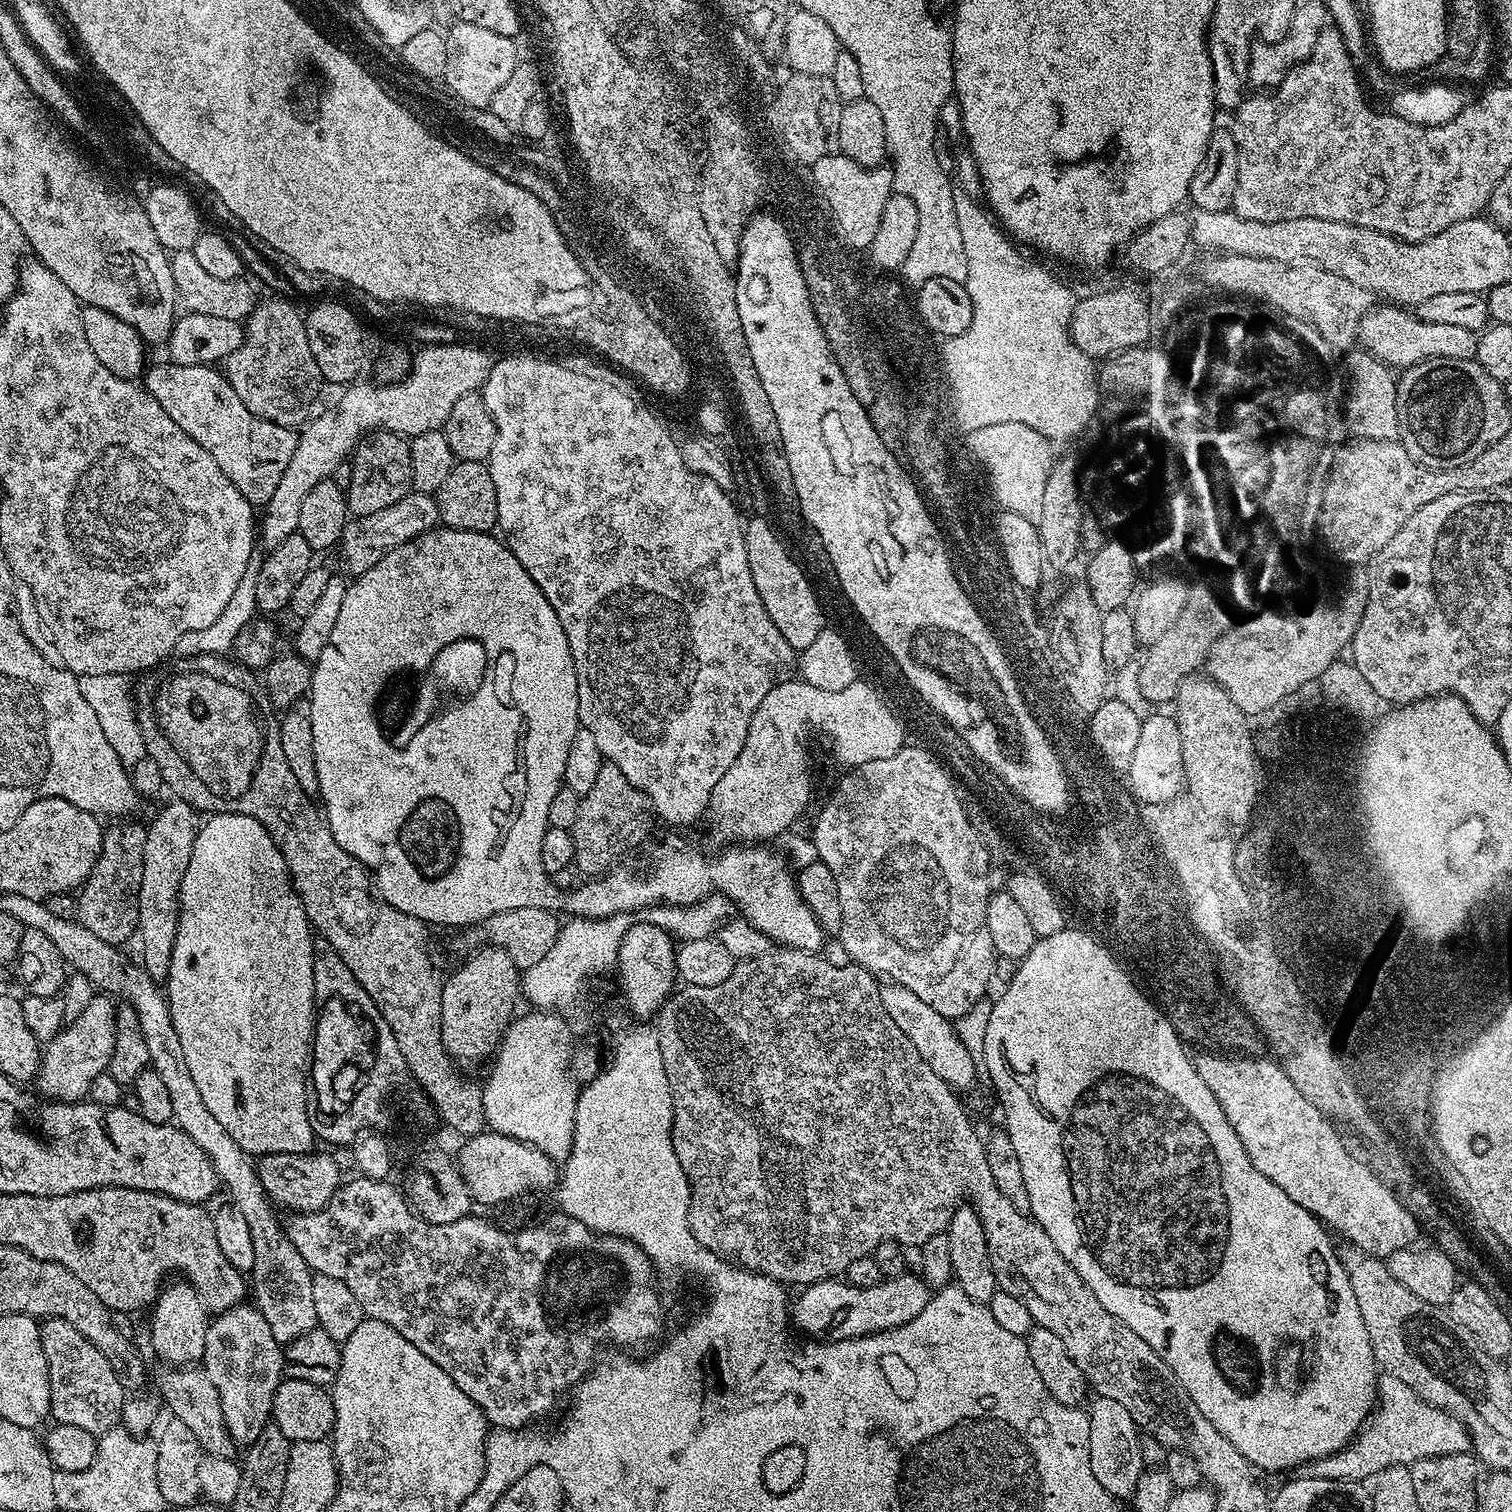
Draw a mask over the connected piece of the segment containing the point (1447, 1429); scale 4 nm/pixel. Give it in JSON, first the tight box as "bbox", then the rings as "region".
{"bbox":[1294,1375,1469,1482],"region":[[[1381,1375],[1376,1381],[1376,1399],[1370,1419],[1345,1448],[1320,1460],[1312,1460],[1309,1464],[1298,1465],[1294,1469],[1295,1479],[1368,1482],[1386,1467],[1399,1464],[1411,1466],[1426,1458],[1469,1451],[1468,1427],[1454,1418],[1454,1414],[1426,1402],[1410,1390],[1402,1378]]]}

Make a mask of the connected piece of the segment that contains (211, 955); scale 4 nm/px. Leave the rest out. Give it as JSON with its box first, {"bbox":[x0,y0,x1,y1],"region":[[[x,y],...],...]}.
{"bbox":[166,814,314,1158],"region":[[[212,814],[201,823],[200,833],[194,842],[194,854],[190,854],[190,866],[186,878],[182,878],[180,891],[180,917],[178,938],[174,938],[174,954],[170,958],[170,970],[166,981],[166,995],[174,1030],[178,1030],[178,1042],[182,1042],[182,1054],[190,1075],[206,1102],[206,1110],[218,1118],[226,1134],[238,1142],[238,1146],[249,1157],[259,1158],[275,1152],[298,1154],[313,1151],[314,1137],[308,1117],[308,1094],[306,1091],[306,1069],[310,1064],[310,1041],[314,1035],[314,970],[312,969],[312,938],[314,932],[308,923],[302,902],[296,897],[292,881],[284,868],[282,854],[274,846],[270,834],[254,818],[238,814]]]}

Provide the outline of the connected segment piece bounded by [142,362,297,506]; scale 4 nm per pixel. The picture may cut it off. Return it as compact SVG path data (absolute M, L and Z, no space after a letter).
M163 363L156 364L153 368L151 365L143 373L142 387L154 397L158 406L162 406L162 410L166 410L166 414L170 414L170 418L174 418L174 422L178 422L178 426L182 426L182 430L186 430L186 434L190 434L190 438L194 438L194 442L198 442L198 446L202 446L202 450L210 454L210 458L214 458L214 462L218 462L222 474L226 474L226 478L230 478L230 482L238 486L242 498L246 498L253 506L267 504L270 494L274 494L274 489L278 487L286 466L290 466L297 433L286 426L278 426L274 422L258 418L250 410L246 410L242 398L234 394L234 386L230 386L227 375L219 367Z

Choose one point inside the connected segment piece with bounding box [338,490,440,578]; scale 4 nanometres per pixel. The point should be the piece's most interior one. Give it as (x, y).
(367, 539)

